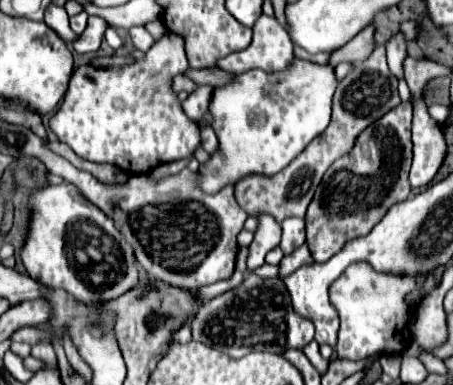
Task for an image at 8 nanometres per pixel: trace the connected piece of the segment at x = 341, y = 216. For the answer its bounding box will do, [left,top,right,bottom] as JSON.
[306,103,412,263]

